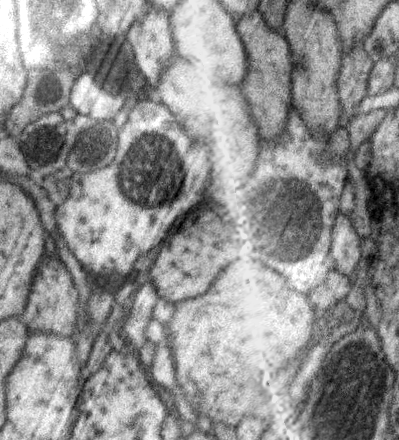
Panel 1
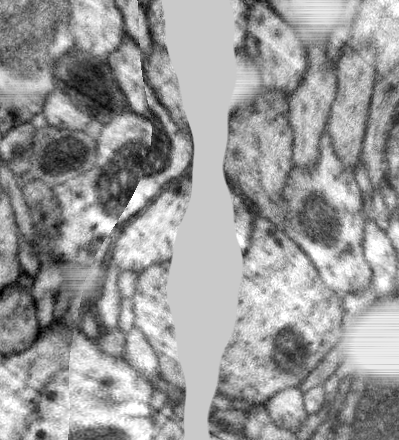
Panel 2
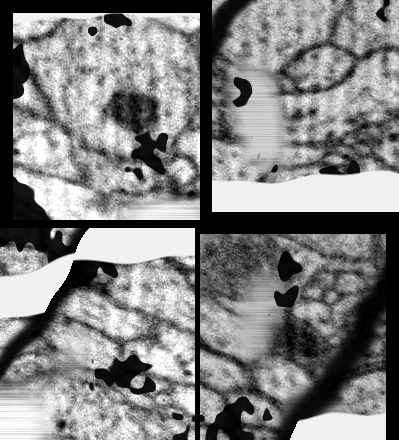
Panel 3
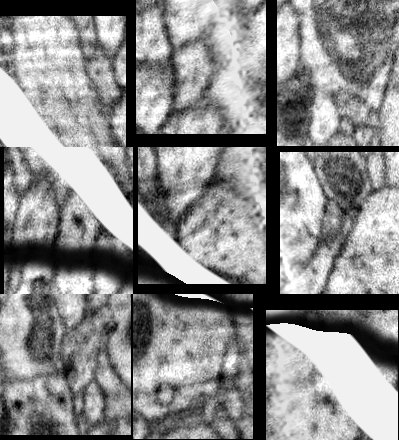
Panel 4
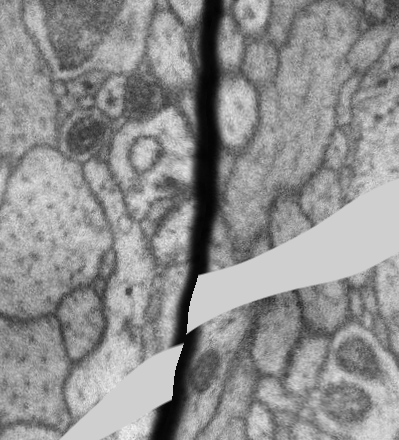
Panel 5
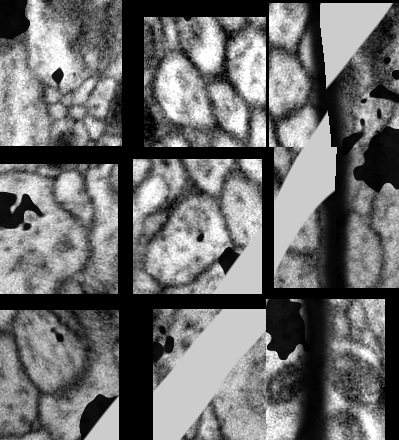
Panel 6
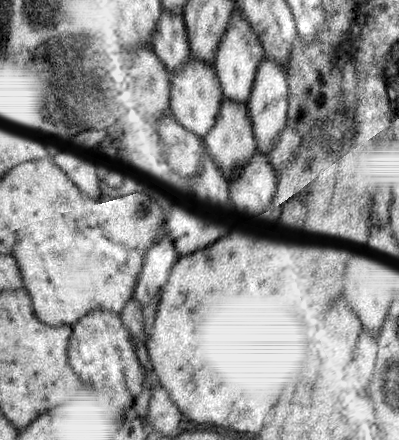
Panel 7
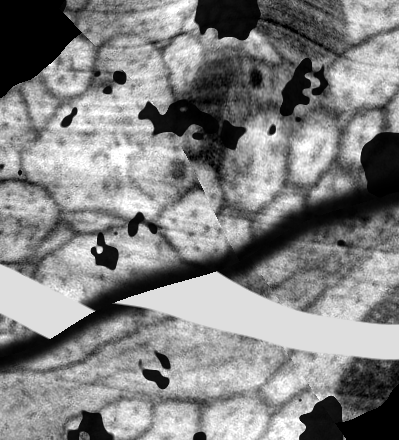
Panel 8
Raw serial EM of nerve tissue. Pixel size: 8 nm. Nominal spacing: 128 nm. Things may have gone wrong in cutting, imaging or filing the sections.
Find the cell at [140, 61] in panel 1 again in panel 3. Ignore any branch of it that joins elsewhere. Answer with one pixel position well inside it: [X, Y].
[280, 380]

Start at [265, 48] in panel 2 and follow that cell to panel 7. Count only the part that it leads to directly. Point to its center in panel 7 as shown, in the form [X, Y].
[252, 191]

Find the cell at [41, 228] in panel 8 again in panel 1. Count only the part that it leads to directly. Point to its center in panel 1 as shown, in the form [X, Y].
[54, 309]

